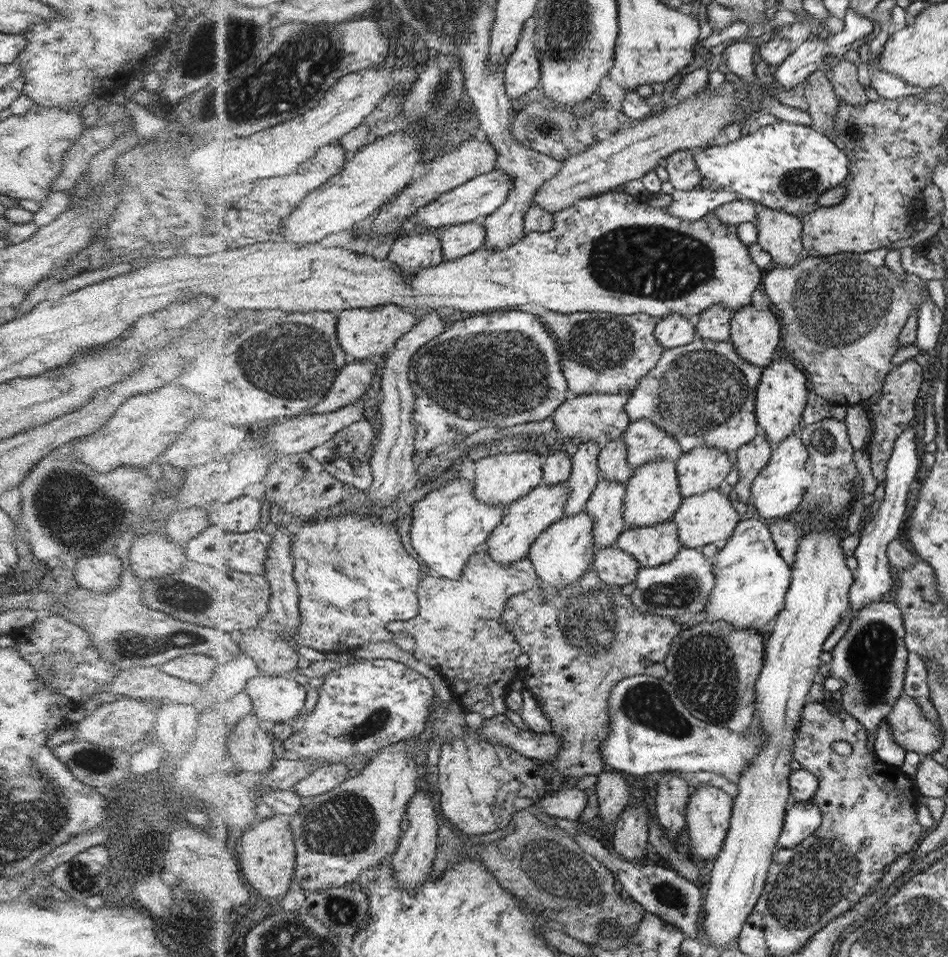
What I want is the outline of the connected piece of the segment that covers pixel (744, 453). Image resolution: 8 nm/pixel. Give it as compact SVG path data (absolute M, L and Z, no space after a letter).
M760 429L759 435L752 440L752 443L743 444L735 452L737 461L736 468L739 472L739 481L733 487L733 495L738 502L745 506L751 496L751 486L753 481L758 478L760 471L765 467L764 464L771 460L770 442L765 432Z

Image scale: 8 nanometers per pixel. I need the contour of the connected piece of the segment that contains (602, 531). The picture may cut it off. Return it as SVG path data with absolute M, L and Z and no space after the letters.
M600 478L583 508L594 520L596 551L610 547L626 528L623 519L623 499L626 486L618 481Z

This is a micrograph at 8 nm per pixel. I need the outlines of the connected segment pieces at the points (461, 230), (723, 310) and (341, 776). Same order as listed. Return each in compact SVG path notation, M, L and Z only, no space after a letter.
M481 220L452 226L441 238L445 260L456 260L476 252L483 247L486 235Z
M724 305L707 308L699 314L696 324L697 338L725 341L731 336L731 321L733 313Z
M346 763L328 764L306 776L295 788L303 797L315 797L342 787L352 778L352 769Z

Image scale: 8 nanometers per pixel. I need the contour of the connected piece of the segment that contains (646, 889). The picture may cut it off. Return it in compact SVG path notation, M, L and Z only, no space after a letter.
M580 821L580 833L576 840L584 847L584 850L596 857L596 860L602 861L612 870L616 872L618 880L622 883L623 889L629 894L634 901L638 901L646 910L656 916L660 916L662 921L673 925L676 929L680 929L688 939L703 940L700 935L700 914L701 910L701 894L700 888L696 887L692 881L685 879L674 868L667 868L662 863L657 865L637 865L636 863L628 863L622 859L615 857L615 853L611 853L606 849L600 841L588 835L585 826Z

